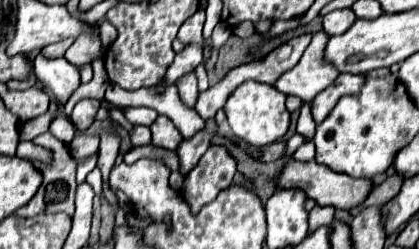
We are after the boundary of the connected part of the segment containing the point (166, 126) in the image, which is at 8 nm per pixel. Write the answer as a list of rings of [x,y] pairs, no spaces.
[[[159,115],[155,125],[151,125],[151,141],[155,147],[163,147],[169,151],[175,151],[179,147],[179,143],[183,141],[181,133],[177,131],[177,127],[173,125],[173,121],[165,115]]]

